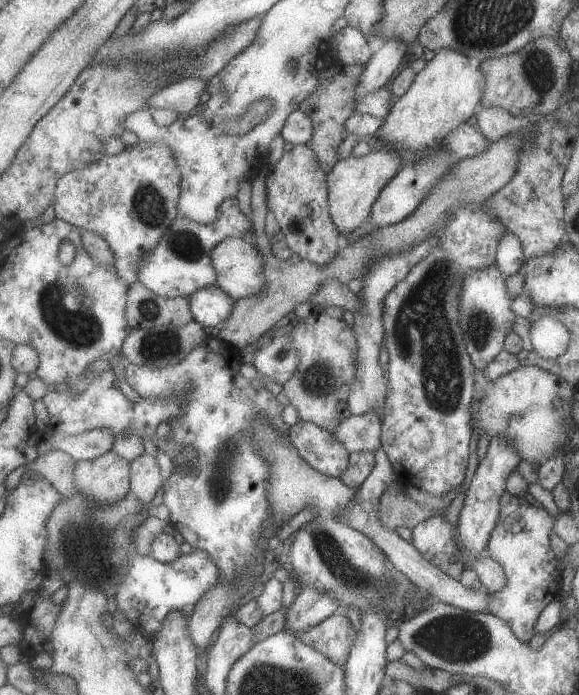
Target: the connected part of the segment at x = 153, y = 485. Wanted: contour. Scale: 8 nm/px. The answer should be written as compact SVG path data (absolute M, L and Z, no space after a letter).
M146 452L133 459L130 464L132 492L135 492L145 504L150 504L157 496L159 488L165 484L161 478L161 466L155 456Z

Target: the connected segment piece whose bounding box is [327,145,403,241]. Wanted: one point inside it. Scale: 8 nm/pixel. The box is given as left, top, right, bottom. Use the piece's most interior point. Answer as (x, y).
(355, 184)

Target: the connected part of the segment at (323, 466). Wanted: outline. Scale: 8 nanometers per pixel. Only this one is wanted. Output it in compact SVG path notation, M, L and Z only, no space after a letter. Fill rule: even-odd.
M299 419L291 427L290 437L297 452L315 470L340 478L349 468L351 453L336 433L329 432L314 422Z

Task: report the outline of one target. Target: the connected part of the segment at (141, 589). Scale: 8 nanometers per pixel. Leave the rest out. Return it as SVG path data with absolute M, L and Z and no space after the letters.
M193 549L190 554L181 555L175 562L161 562L152 556L129 556L123 586L115 598L116 608L130 621L139 633L153 634L157 640L163 624L169 620L171 611L179 611L190 618L195 614L199 600L215 586L221 578L218 564L205 550Z

